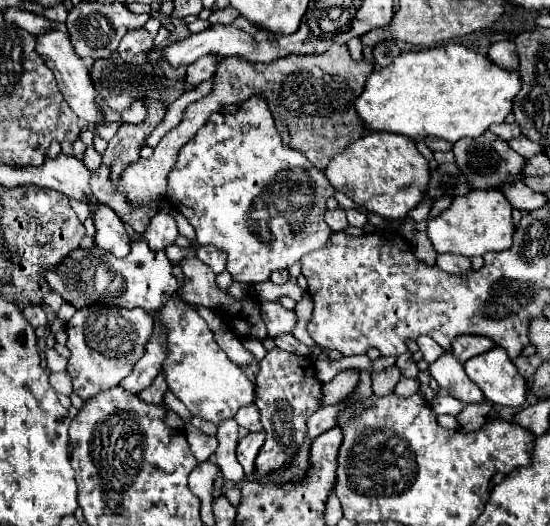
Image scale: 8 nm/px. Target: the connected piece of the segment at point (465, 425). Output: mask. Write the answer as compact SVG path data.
M486 402L486 404L466 404L466 408L462 410L462 414L458 416L458 424L464 432L470 432L470 430L478 430L484 420L486 420L486 414L492 410L492 404Z

